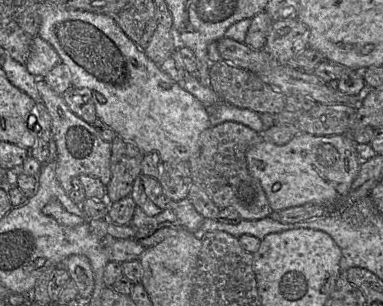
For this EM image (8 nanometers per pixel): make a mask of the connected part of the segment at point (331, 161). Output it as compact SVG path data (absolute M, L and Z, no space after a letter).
M305 133L294 135L285 145L262 140L247 150L246 160L250 174L261 184L274 212L306 203L337 204L338 200L345 198L362 164L356 148L357 143L351 134L315 136Z

